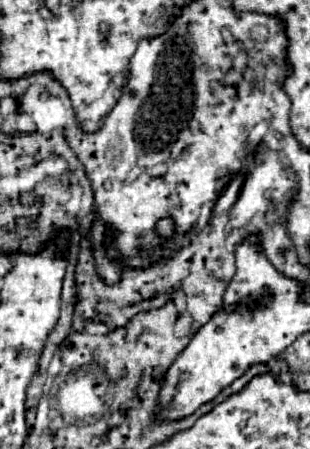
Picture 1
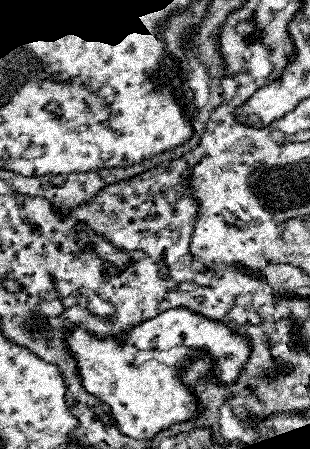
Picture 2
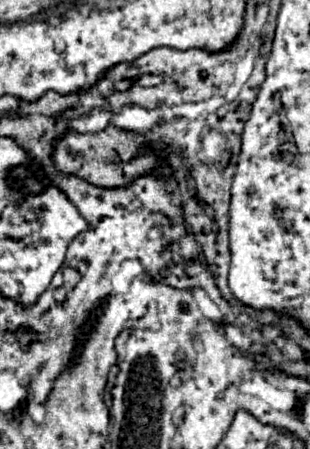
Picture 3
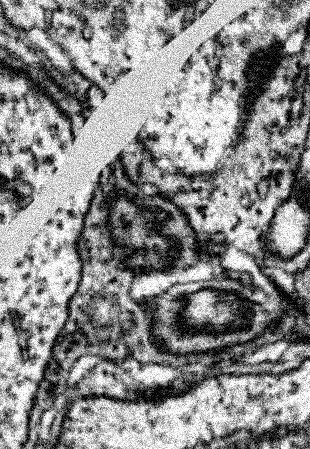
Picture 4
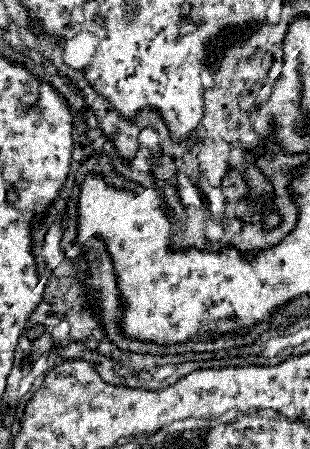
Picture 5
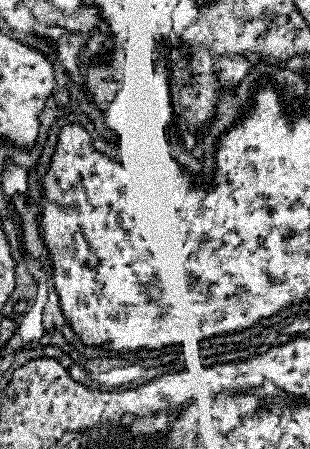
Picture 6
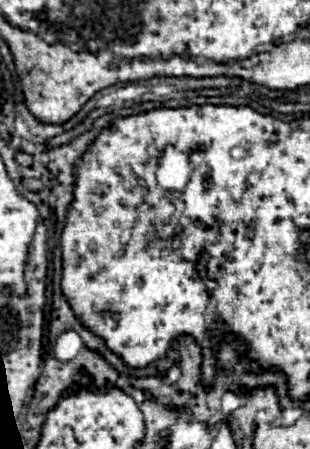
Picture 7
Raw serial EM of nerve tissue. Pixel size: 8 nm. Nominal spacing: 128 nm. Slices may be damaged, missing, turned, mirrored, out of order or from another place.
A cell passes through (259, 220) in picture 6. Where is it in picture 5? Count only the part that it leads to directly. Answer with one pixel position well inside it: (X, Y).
(170, 297)

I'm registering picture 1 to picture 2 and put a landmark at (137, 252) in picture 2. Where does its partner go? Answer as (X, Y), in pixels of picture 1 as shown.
(165, 251)

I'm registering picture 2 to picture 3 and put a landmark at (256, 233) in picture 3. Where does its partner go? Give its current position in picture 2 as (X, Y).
(139, 134)

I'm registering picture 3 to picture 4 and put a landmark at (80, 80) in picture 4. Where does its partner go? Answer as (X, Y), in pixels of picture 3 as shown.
(222, 350)

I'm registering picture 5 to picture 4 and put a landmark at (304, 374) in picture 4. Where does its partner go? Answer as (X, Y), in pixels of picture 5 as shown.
(287, 364)

